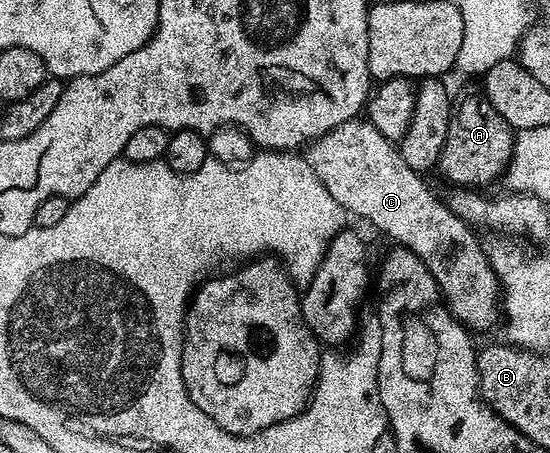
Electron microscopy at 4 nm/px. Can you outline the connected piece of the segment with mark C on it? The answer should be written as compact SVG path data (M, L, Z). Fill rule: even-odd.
M353 118L337 126L332 132L320 136L315 142L305 147L304 157L312 172L328 188L328 196L340 204L347 215L355 214L366 222L371 222L382 234L391 238L391 243L408 248L424 260L424 264L432 272L438 289L442 291L445 305L457 322L461 322L467 330L490 330L500 322L500 287L498 277L490 263L489 253L478 243L471 225L460 216L453 215L445 201L430 191L423 175L408 166L399 147L381 135L368 120Z

